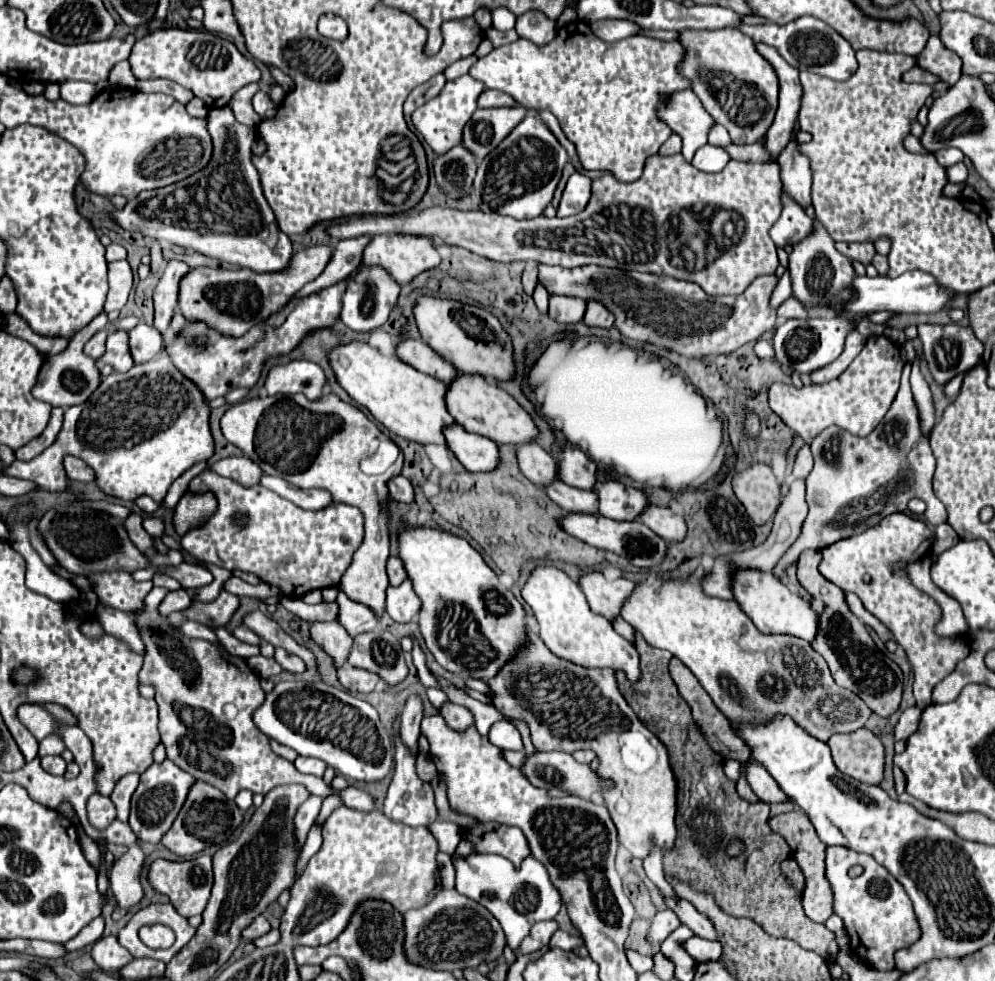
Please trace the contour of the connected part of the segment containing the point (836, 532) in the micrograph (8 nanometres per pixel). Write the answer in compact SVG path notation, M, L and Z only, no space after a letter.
M904 366L896 402L868 436L858 438L838 426L830 426L812 440L810 450L814 456L814 470L806 478L806 502L810 512L796 542L772 568L774 576L784 574L790 564L796 564L800 552L808 548L822 550L842 538L874 526L882 516L904 512L910 498L922 498L926 502L924 516L932 526L946 520L946 508L932 490L936 460L928 438L920 434L908 376L910 366Z

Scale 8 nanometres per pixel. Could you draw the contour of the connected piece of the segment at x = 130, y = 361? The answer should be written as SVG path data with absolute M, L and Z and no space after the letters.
M114 330L106 340L106 354L102 360L110 364L118 372L126 372L134 366L134 358L130 358L130 346L126 346L128 330Z

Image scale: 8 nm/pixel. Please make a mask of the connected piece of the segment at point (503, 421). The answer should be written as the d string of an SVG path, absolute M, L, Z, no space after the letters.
M460 374L448 388L446 406L448 412L464 430L470 430L472 434L482 434L496 444L518 446L518 444L530 444L538 438L538 428L530 418L530 414L506 390L494 386L494 382L482 376Z

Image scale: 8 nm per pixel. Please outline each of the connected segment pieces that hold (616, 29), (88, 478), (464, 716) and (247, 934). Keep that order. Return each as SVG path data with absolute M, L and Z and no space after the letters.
M600 20L600 22L590 24L590 28L598 38L606 42L616 42L616 40L634 36L642 30L640 26L634 26L632 22L622 22L622 20Z
M66 456L64 458L64 468L66 468L68 478L74 480L74 482L96 482L94 470L86 462L82 462L80 458Z
M446 702L442 708L440 708L440 714L444 716L444 720L448 722L450 728L454 730L466 730L468 726L474 724L474 718L470 714L468 708L464 706L458 706L454 702Z
M260 916L260 918L256 918L256 920L252 922L252 926L248 926L248 928L242 932L242 936L244 936L246 942L252 942L254 938L264 936L268 930L270 930L270 922L268 922L264 916Z

